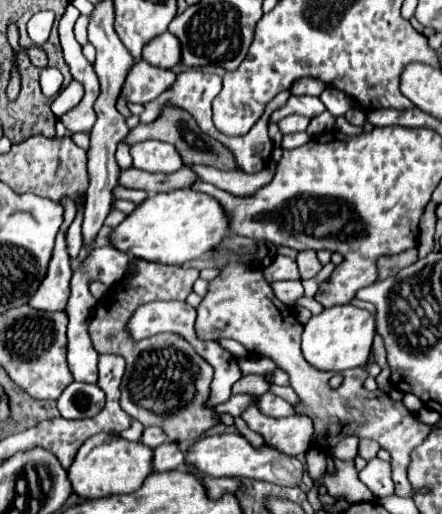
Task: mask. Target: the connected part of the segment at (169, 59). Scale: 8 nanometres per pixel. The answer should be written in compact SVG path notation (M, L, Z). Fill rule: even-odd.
M163 32L161 36L149 40L143 50L143 60L159 68L173 68L181 60L181 46L171 32Z

